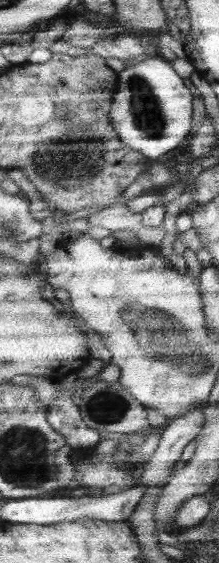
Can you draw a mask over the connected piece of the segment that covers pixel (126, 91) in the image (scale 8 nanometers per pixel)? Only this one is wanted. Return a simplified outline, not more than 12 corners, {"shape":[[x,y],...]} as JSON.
{"shape":[[164,57],[120,75],[112,123],[156,161],[192,135],[196,95]]}

